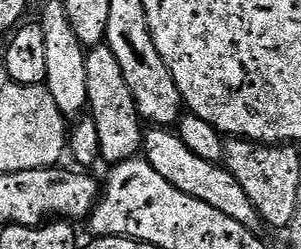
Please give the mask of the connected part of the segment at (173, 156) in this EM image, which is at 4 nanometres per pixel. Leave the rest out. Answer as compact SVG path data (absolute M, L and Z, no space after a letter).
M154 126L145 133L144 136L144 158L163 178L172 182L176 190L184 190L184 194L192 194L192 198L200 198L200 202L208 202L208 206L213 206L215 210L220 210L220 214L228 214L228 218L240 222L248 230L258 232L263 227L260 214L256 206L252 206L248 194L244 194L244 189L236 178L221 163L213 164L204 162L204 158L192 154L188 146L178 137L177 131L166 126Z

